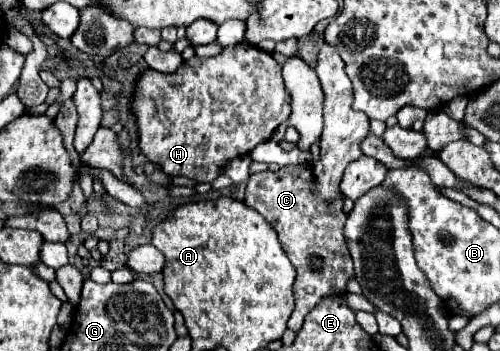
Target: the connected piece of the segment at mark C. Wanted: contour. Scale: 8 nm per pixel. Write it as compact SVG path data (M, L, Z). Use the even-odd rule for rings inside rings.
M309 165L281 167L279 171L263 171L251 175L245 191L245 205L261 213L267 223L277 231L281 247L293 267L297 269L295 309L287 327L299 331L303 327L305 315L319 303L321 297L333 293L333 289L345 289L347 281L355 275L349 249L343 239L343 223L347 215L343 213L343 201L323 203L313 195L313 175Z

